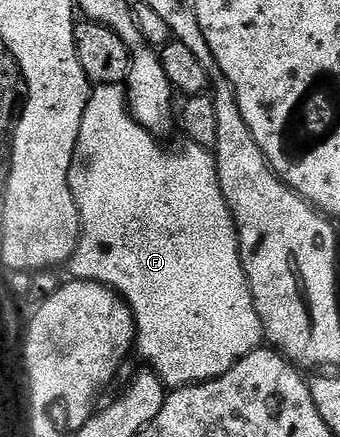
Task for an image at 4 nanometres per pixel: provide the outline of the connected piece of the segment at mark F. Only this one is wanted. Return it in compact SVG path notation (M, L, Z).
M97 85L90 90L87 109L83 109L83 121L79 125L79 137L75 144L75 162L73 168L69 170L69 187L73 190L75 205L81 218L81 236L75 253L68 261L67 270L70 271L68 274L72 278L102 283L124 299L137 326L136 354L141 354L149 362L146 363L148 370L154 371L165 383L166 388L176 389L192 383L202 383L227 373L227 369L231 369L240 359L247 357L247 353L256 351L262 346L263 332L259 313L249 292L249 282L241 264L241 245L237 241L237 226L217 180L216 158L206 148L192 145L186 146L185 155L172 155L157 143L160 142L143 130L129 114L129 101L124 86Z

